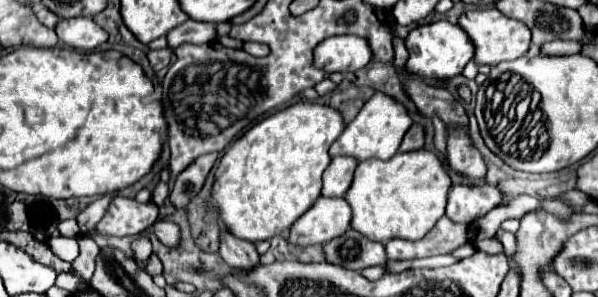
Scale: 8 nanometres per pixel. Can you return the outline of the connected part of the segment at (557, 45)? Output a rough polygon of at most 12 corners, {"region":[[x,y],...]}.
{"region":[[547,42],[541,54],[575,54],[581,50],[577,42]]}

